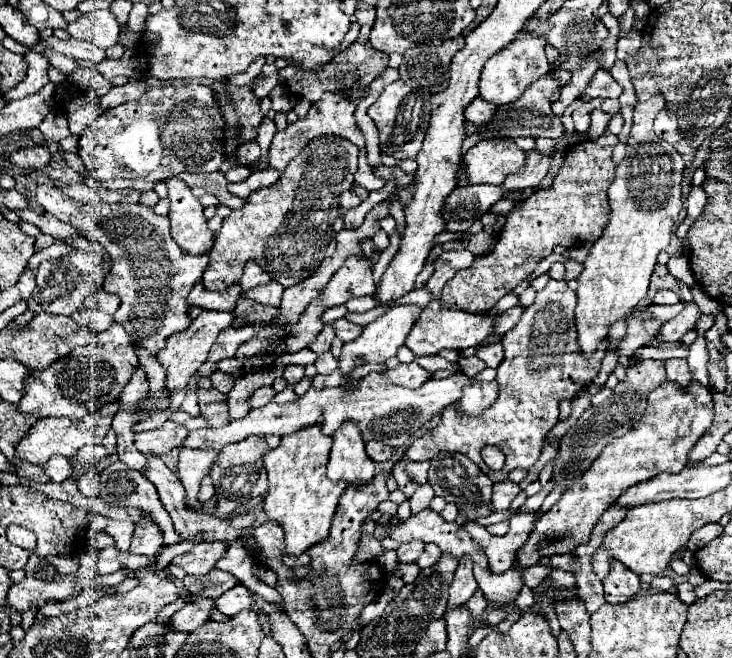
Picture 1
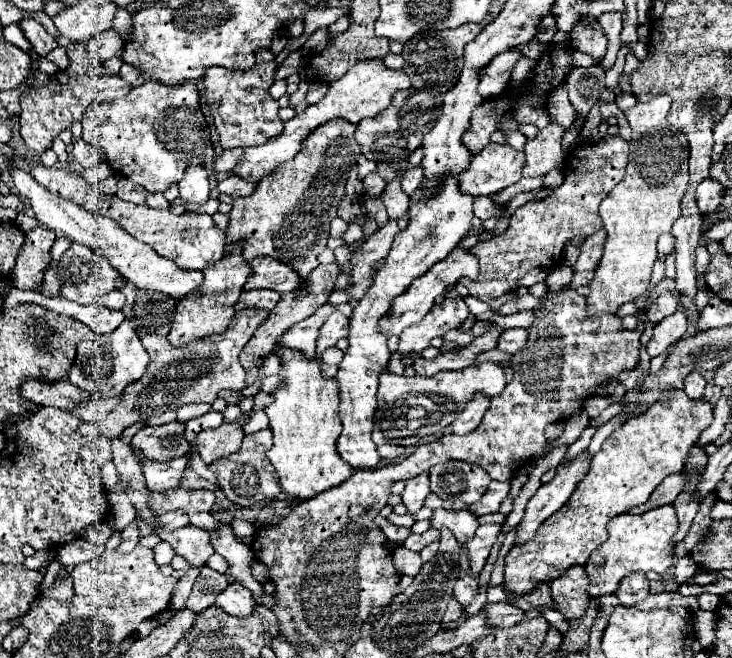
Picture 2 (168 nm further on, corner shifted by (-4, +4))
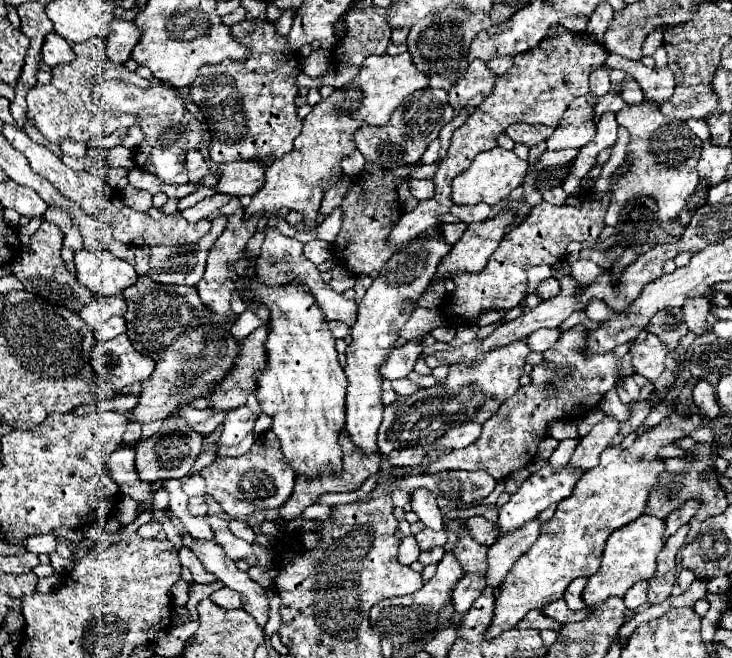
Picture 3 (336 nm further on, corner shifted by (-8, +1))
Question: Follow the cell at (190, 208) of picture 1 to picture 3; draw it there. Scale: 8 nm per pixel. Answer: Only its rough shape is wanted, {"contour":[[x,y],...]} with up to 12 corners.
{"contour":[[200,151],[188,153],[186,169],[190,183],[198,185],[208,175],[206,159]]}

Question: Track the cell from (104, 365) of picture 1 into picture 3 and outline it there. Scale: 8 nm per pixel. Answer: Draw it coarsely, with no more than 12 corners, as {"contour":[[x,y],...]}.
{"contour":[[126,333],[94,343],[98,377],[116,391],[154,373]]}

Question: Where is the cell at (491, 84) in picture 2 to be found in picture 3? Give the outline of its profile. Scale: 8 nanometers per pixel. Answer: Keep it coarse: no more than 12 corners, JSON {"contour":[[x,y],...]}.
{"contour":[[474,59],[448,93],[454,109],[482,105],[498,75]]}

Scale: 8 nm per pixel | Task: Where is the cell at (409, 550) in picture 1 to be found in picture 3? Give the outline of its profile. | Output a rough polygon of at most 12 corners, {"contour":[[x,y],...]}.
{"contour":[[424,529],[416,535],[420,551],[444,545],[446,531]]}

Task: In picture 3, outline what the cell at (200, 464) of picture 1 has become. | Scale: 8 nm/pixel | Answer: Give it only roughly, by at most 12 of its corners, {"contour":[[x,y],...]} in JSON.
{"contour":[[246,405],[228,411],[220,443],[238,445],[256,415]]}

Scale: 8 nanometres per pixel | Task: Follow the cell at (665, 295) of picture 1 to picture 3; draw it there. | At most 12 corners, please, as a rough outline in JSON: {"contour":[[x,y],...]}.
{"contour":[[680,307],[658,311],[646,329],[666,343],[668,351],[688,331]]}

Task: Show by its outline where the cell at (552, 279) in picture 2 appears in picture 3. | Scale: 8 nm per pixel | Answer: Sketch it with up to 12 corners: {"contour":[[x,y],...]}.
{"contour":[[556,277],[546,279],[536,293],[542,299],[560,293],[560,281]]}

